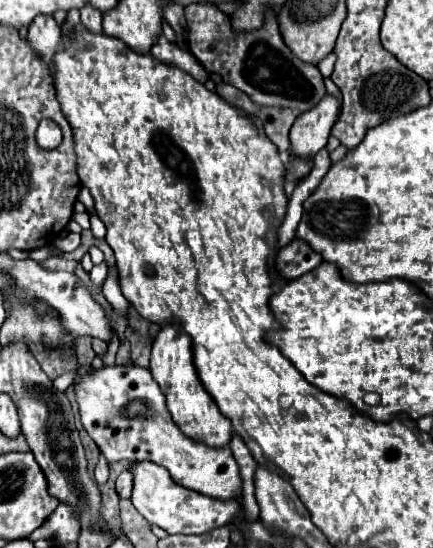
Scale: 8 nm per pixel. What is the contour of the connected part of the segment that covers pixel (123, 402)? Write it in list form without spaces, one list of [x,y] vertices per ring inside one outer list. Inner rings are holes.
[[[77,364],[75,372],[75,400],[79,406],[79,416],[83,422],[85,432],[93,438],[93,442],[99,446],[107,462],[117,460],[151,460],[155,464],[161,464],[173,474],[173,480],[181,486],[187,486],[191,490],[197,490],[201,494],[209,494],[213,498],[241,498],[241,478],[239,478],[239,466],[231,454],[229,448],[207,448],[205,444],[197,444],[191,438],[187,438],[177,424],[171,420],[171,414],[165,406],[165,396],[159,390],[157,382],[153,382],[153,376],[147,368],[139,366],[103,366],[99,370],[93,370],[93,366]]]

